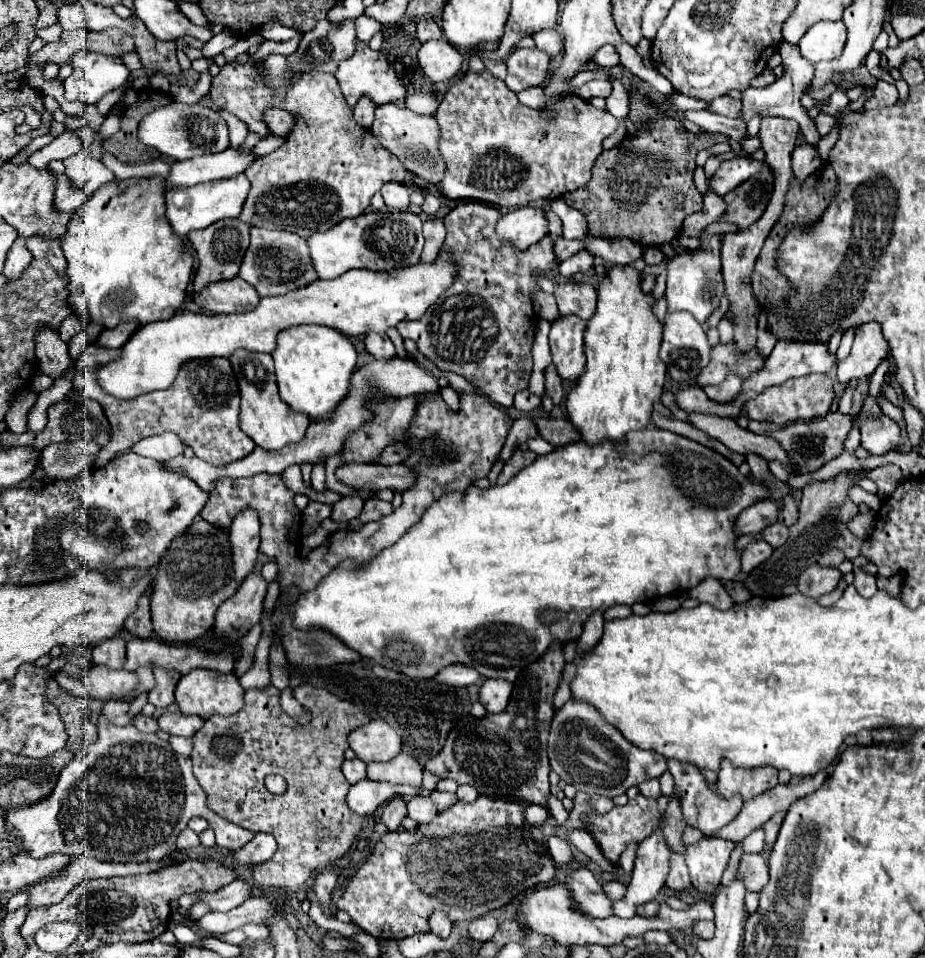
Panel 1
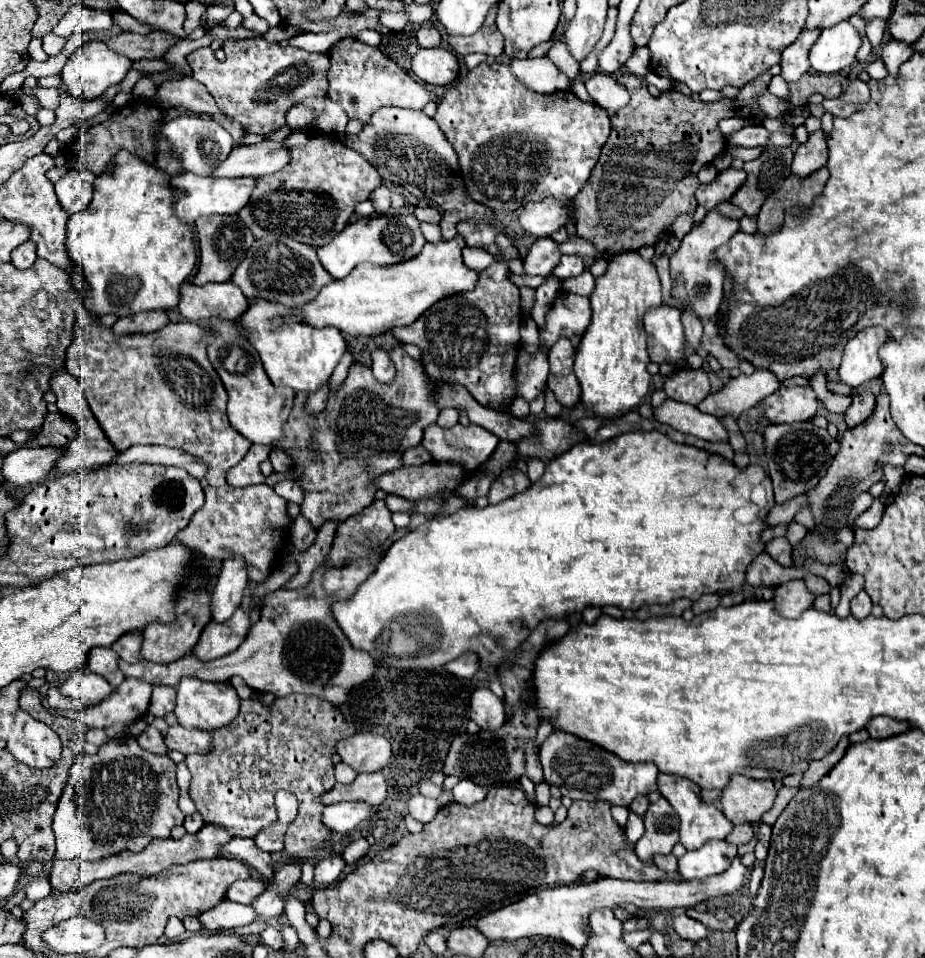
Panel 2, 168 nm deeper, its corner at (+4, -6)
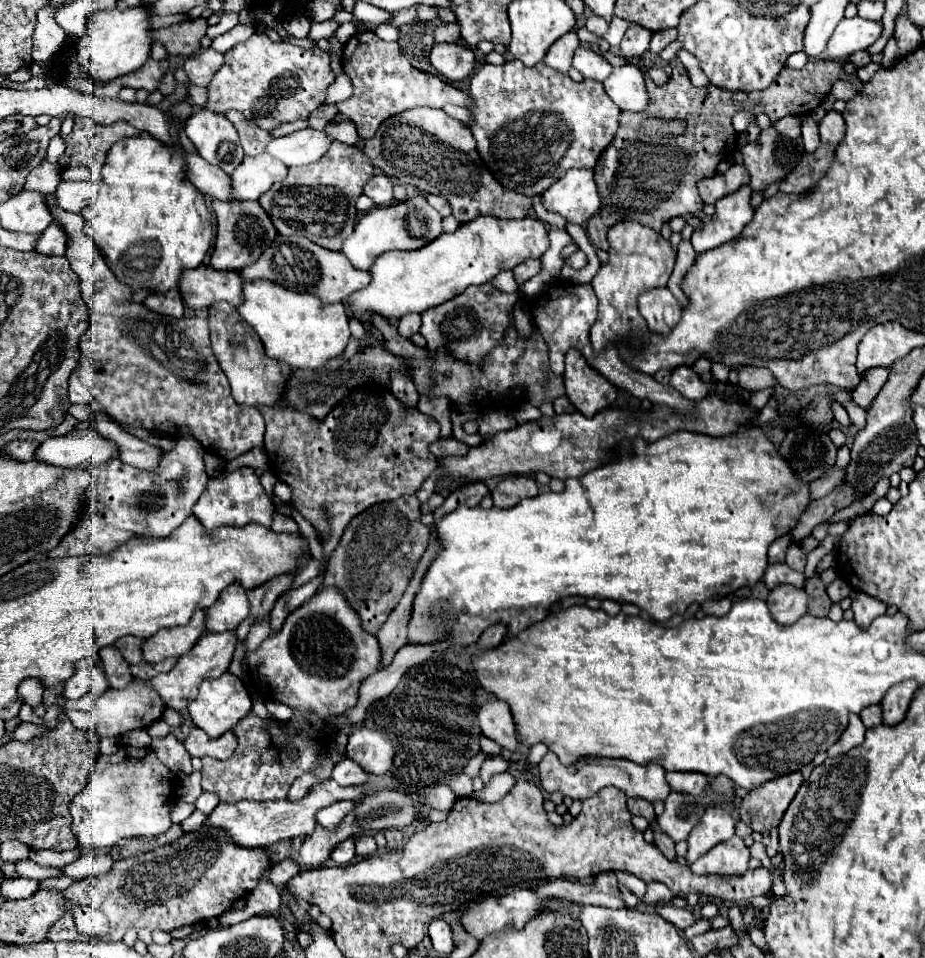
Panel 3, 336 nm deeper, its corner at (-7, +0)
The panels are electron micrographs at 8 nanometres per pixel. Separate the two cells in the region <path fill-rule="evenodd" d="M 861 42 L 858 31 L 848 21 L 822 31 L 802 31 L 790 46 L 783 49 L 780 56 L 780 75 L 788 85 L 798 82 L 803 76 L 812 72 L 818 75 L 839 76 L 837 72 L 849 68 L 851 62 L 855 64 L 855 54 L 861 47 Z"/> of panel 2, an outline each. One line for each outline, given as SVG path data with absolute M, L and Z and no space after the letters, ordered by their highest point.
M848 21L820 31L812 44L808 59L812 71L818 75L839 76L837 72L855 64L857 50L861 47L858 31Z
M802 31L790 46L783 49L780 56L780 75L788 85L813 72L808 55L818 36L820 31Z

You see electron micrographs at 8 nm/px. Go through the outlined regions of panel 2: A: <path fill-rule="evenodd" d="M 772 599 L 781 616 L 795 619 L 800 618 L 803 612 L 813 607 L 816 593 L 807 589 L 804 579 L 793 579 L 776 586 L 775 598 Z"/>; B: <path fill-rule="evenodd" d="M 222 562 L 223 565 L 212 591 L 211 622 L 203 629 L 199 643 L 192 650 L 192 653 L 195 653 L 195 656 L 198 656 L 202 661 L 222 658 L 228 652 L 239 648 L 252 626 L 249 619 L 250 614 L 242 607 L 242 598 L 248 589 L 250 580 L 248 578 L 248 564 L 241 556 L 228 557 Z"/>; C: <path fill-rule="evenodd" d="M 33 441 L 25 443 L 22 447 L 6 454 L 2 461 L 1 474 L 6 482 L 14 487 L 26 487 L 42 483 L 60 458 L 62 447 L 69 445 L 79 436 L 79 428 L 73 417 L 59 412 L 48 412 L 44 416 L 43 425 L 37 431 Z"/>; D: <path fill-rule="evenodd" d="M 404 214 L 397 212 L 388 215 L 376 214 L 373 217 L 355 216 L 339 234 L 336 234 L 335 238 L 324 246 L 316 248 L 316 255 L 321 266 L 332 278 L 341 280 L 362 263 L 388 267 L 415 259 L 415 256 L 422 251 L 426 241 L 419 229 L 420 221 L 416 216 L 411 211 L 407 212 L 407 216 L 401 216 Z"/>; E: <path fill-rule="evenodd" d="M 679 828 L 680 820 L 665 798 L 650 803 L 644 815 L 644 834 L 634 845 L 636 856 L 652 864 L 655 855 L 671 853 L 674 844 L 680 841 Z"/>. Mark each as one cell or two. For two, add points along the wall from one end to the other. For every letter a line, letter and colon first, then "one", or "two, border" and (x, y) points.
A: one
B: two, border (241, 605), (225, 620), (218, 621), (212, 619)
C: two, border (23, 446), (49, 445), (61, 448)
D: one
E: one

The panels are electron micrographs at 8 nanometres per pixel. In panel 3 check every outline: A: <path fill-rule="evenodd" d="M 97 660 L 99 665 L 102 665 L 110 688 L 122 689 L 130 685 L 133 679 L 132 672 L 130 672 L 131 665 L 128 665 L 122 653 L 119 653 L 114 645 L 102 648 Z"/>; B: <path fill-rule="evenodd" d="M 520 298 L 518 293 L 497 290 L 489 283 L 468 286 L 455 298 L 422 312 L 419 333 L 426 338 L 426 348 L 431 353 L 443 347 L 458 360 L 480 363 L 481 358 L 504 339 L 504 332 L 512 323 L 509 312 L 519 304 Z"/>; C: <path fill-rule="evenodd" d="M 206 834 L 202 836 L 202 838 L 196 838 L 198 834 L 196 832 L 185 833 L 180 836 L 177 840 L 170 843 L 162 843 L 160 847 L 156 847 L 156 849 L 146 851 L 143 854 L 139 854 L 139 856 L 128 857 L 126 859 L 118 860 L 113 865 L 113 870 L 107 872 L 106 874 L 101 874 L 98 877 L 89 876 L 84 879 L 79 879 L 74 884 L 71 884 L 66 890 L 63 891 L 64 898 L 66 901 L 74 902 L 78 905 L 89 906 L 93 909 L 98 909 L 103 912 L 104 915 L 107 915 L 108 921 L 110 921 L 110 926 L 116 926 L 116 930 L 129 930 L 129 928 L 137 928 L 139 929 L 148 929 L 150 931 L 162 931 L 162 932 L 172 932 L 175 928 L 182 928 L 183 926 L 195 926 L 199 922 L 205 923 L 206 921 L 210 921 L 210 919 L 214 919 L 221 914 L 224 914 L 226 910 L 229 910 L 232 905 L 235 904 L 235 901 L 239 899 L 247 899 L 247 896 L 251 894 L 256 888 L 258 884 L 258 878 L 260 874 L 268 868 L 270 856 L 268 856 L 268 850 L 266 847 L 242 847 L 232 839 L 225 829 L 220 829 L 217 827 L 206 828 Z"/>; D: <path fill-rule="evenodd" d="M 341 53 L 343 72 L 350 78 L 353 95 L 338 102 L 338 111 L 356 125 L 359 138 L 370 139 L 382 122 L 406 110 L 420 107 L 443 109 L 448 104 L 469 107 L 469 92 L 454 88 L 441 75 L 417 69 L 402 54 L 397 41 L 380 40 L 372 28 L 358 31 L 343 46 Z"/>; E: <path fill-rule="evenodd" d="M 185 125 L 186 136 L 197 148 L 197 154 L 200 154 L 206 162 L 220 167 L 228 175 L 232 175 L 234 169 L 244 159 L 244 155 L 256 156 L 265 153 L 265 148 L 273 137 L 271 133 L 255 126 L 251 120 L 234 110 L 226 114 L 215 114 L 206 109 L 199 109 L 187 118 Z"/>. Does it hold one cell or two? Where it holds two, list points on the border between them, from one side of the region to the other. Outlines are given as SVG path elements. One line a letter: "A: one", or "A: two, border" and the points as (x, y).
A: one
B: one
C: one
D: one
E: two, border (225, 114), (225, 117), (235, 127), (242, 151), (245, 154)

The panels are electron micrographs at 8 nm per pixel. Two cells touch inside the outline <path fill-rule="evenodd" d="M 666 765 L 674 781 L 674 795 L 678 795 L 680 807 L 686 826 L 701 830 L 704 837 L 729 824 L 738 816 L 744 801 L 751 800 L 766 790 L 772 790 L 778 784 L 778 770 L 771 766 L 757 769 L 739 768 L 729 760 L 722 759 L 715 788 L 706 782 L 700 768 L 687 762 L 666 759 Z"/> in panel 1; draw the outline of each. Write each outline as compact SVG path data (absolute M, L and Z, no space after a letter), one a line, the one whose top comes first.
M666 759L666 765L674 781L674 795L678 795L680 807L686 826L701 830L704 837L714 835L714 832L729 824L738 816L743 807L741 795L734 794L731 799L724 798L708 785L700 768L687 762Z
M722 759L714 790L727 799L739 794L743 801L751 800L777 786L777 772L778 770L771 766L757 769L739 768L733 766L729 760Z

